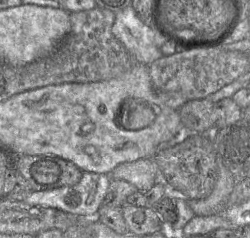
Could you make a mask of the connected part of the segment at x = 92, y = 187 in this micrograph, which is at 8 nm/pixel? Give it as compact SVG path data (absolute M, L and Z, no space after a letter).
M84 171L81 180L72 186L34 191L24 202L29 205L55 208L81 220L95 217L110 186L110 175Z

